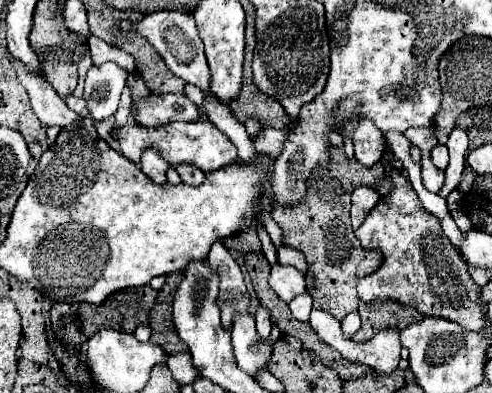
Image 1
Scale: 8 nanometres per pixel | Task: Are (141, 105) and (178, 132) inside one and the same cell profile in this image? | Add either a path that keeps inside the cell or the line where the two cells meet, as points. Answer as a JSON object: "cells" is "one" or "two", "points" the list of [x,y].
{"cells":"two","points":[[132,120],[145,127],[159,127],[159,125],[166,125],[175,121],[191,122],[200,118]]}

